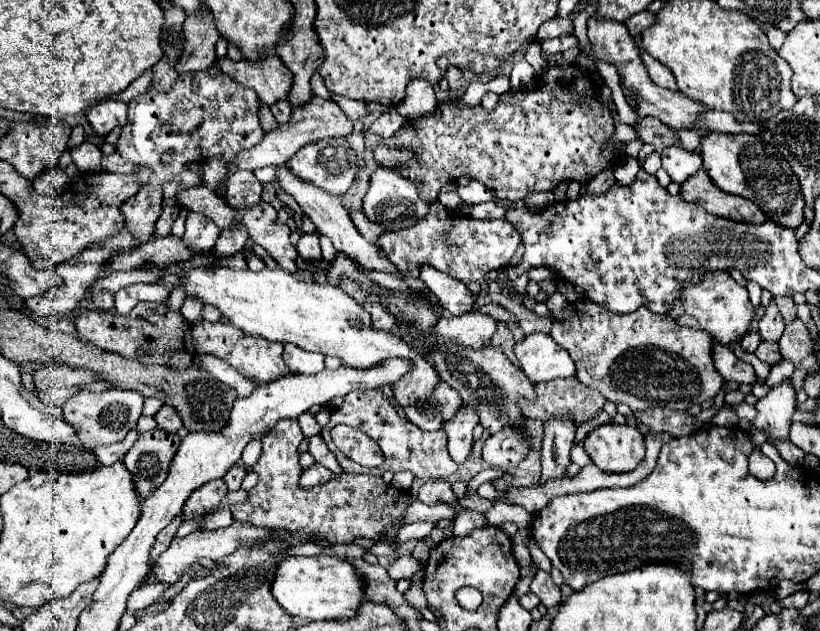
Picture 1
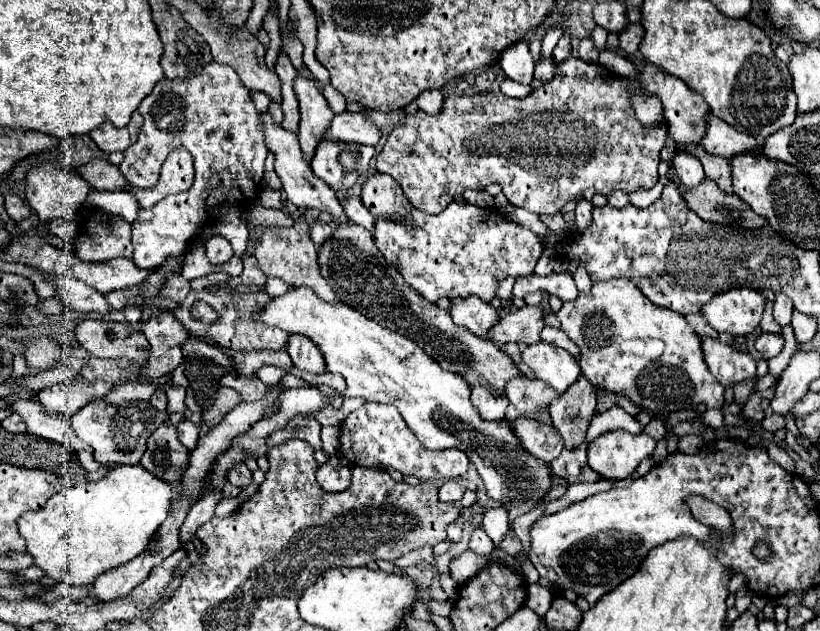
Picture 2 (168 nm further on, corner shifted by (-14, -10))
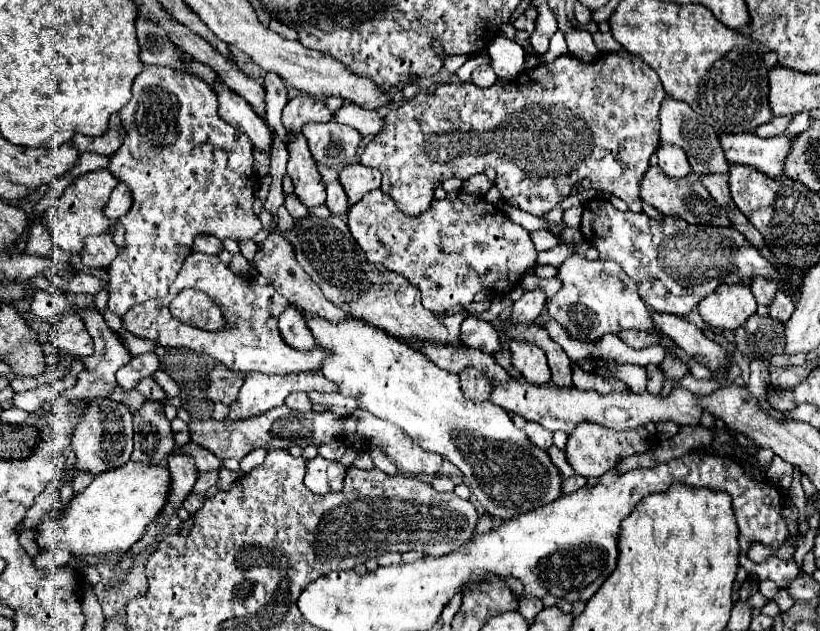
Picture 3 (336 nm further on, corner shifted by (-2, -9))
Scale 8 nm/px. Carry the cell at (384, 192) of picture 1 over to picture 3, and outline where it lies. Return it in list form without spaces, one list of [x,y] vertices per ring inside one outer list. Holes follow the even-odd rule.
[[[348,164],[340,168],[338,176],[342,188],[348,194],[350,204],[360,202],[360,198],[364,198],[370,190],[380,188],[380,180],[382,180],[382,174],[376,168],[368,168],[364,164]]]

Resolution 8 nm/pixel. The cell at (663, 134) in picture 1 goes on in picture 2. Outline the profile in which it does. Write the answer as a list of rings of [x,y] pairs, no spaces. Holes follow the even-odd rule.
[[[684,145],[682,149],[686,149],[686,153],[692,153],[694,157],[700,159],[700,163],[704,165],[704,173],[708,179],[718,181],[718,185],[724,191],[732,191],[732,179],[730,179],[730,163],[720,157],[720,155],[712,155],[706,153],[702,147],[698,145]]]

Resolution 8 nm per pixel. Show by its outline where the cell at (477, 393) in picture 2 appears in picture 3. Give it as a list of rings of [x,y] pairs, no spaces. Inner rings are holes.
[[[468,368],[468,370],[462,370],[460,372],[460,382],[462,382],[462,390],[464,390],[464,396],[468,400],[474,400],[474,402],[482,402],[482,400],[488,400],[488,394],[492,390],[492,386],[488,384],[490,380],[476,368]]]

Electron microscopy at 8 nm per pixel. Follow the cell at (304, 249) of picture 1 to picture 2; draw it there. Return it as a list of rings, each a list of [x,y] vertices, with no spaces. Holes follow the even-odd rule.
[[[314,221],[312,229],[310,229],[310,237],[312,237],[312,241],[316,243],[316,247],[322,247],[322,245],[330,239],[330,235],[332,235],[332,227],[330,227],[328,223],[318,223],[318,221]]]

